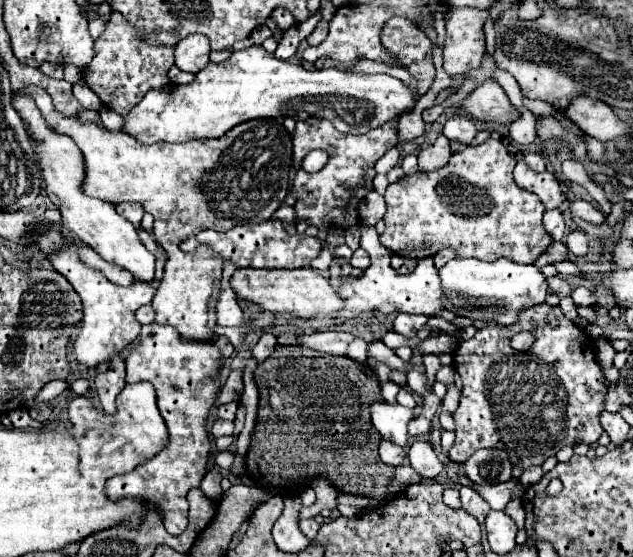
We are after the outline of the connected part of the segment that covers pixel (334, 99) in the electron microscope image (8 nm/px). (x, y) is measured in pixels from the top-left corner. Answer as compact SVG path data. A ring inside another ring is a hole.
M261 45L235 51L223 63L209 63L201 69L193 83L165 85L163 89L149 91L125 117L123 127L127 135L139 143L179 143L187 139L219 139L235 125L251 119L267 117L293 117L301 111L311 117L325 117L333 121L341 133L363 135L375 127L385 125L389 119L409 113L415 97L403 81L391 75L361 75L341 69L307 71L301 65L277 59Z

